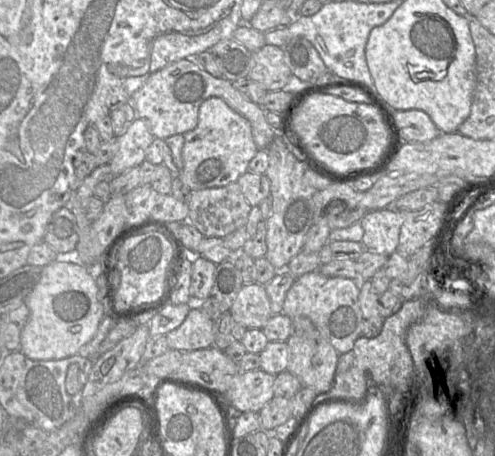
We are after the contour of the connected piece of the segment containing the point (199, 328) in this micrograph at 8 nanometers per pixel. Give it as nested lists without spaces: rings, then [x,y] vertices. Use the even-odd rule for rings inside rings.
[[[201,307],[191,308],[182,324],[166,334],[168,348],[187,352],[213,346],[213,325]]]

